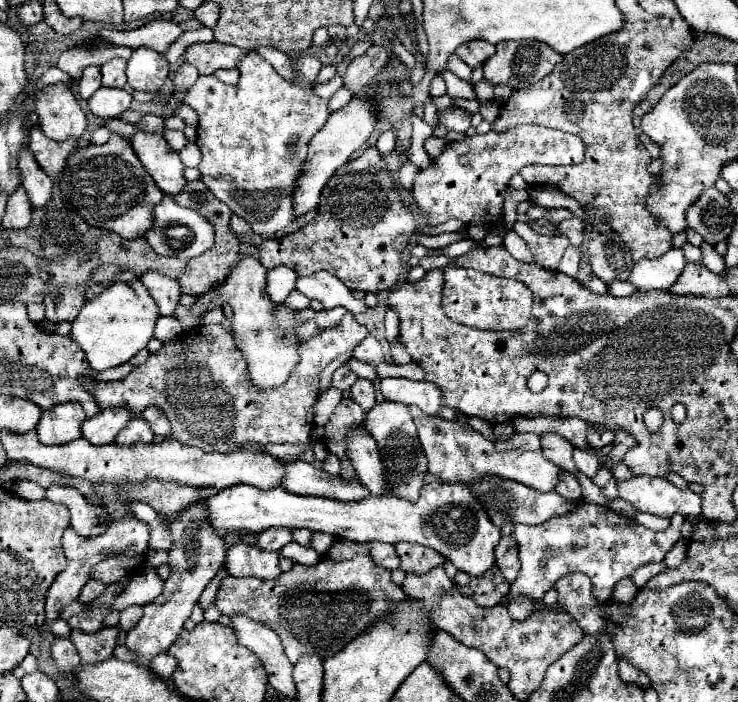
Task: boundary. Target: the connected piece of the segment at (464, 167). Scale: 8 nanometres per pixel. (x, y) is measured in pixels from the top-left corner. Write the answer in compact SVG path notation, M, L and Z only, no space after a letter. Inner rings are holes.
M524 124L516 126L508 132L488 132L488 134L476 134L472 138L464 138L458 142L448 142L444 152L430 162L430 166L422 168L416 174L412 194L416 204L420 206L422 214L426 216L426 222L446 222L448 218L460 218L462 222L474 222L480 218L488 228L502 224L502 206L504 206L504 194L508 180L518 174L526 164L576 164L584 158L584 144L580 136L566 134L562 130L550 130L544 126ZM460 156L466 156L466 164L460 162Z

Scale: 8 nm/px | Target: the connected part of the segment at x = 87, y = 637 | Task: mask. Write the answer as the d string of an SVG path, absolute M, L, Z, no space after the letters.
M112 626L112 628L102 628L94 634L84 634L84 632L74 632L70 640L74 642L78 654L80 654L80 664L98 664L102 660L108 660L112 656L112 650L120 638L122 628Z

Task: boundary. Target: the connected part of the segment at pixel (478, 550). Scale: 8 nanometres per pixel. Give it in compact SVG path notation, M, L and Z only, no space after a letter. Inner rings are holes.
M238 484L226 490L220 490L216 496L206 500L206 520L210 520L212 528L218 528L222 536L228 532L238 532L238 534L258 534L266 528L272 526L286 526L286 528L308 528L312 532L326 532L344 540L354 540L354 542L388 542L388 544L398 544L398 542L416 542L428 548L434 548L440 552L446 560L450 560L458 570L470 574L470 576L482 576L488 572L496 560L494 560L494 548L500 540L500 530L490 522L486 516L482 504L466 484L424 484L421 489L418 502L408 502L396 496L368 496L366 500L360 502L338 502L338 500L326 500L326 498L316 498L316 496L298 496L292 492L286 492L284 488L274 488L274 490L258 490L248 484Z

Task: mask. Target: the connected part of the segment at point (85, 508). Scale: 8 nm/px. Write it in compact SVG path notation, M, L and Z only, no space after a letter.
M52 486L52 488L46 490L46 500L62 502L64 506L68 506L68 510L72 512L70 514L70 526L74 528L74 532L78 536L86 536L86 538L100 536L110 526L108 512L104 508L100 508L100 506L92 506L74 488Z

